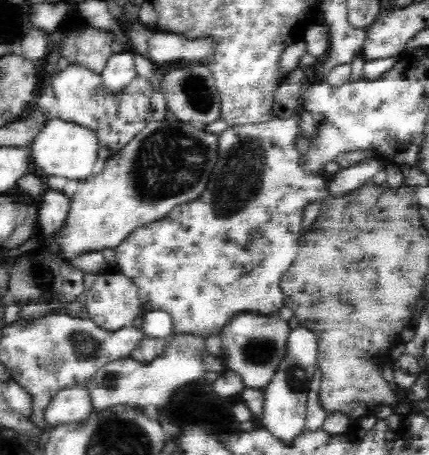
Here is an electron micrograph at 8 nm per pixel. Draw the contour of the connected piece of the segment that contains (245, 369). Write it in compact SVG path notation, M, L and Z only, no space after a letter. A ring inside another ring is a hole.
M279 311L269 314L237 314L220 331L221 356L245 388L264 389L272 382L280 363L287 358L291 330L289 322L281 318Z

